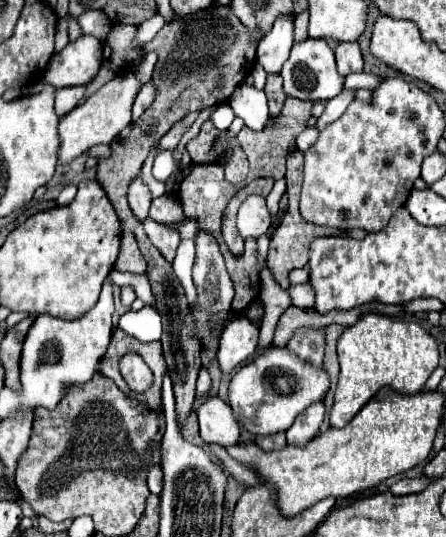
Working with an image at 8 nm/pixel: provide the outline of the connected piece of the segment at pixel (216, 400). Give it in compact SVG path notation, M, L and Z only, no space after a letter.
M204 396L196 406L196 414L204 442L216 442L224 448L238 442L240 426L220 396Z

